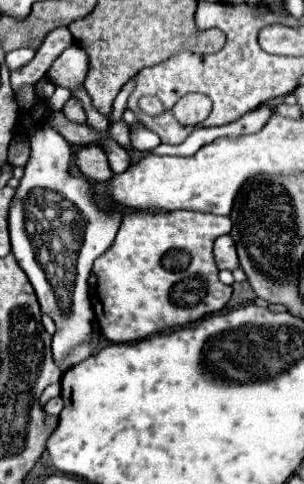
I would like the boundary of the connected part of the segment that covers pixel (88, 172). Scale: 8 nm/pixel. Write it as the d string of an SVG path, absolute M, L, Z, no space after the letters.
M97 144L79 148L79 152L75 154L75 164L79 166L81 174L93 182L107 182L113 176L111 168L107 164L107 156L105 156L103 148Z

